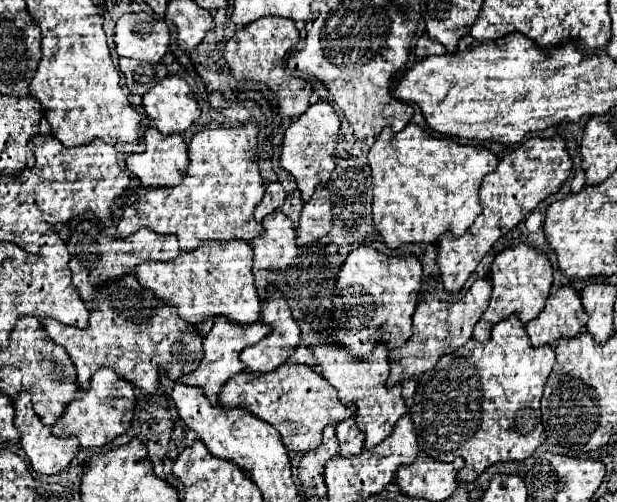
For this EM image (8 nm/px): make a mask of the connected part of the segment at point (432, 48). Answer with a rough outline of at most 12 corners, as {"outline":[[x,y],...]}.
{"outline":[[429,36],[417,40],[415,54],[419,58],[445,54],[443,44]]}

